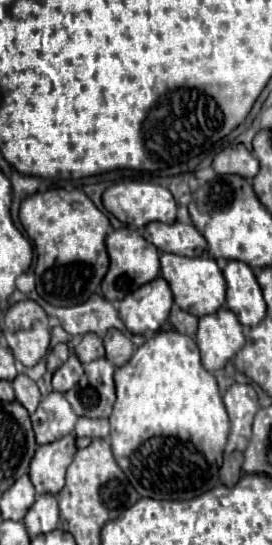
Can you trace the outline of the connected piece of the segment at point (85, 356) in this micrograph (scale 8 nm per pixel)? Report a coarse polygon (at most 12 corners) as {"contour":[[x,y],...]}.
{"contour":[[85,334],[75,346],[77,358],[87,364],[105,356],[103,340]]}

